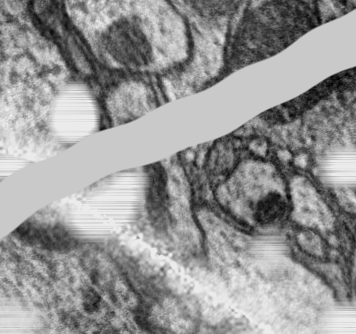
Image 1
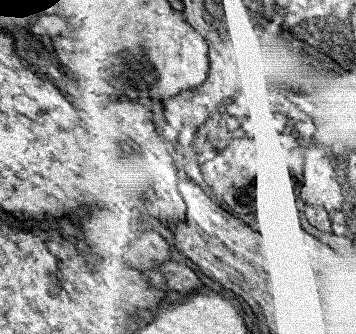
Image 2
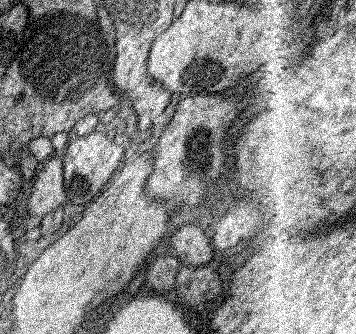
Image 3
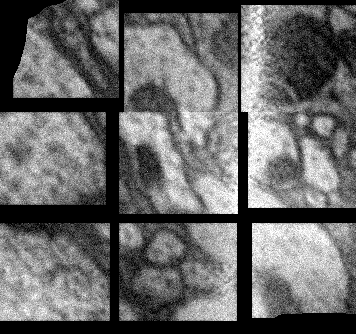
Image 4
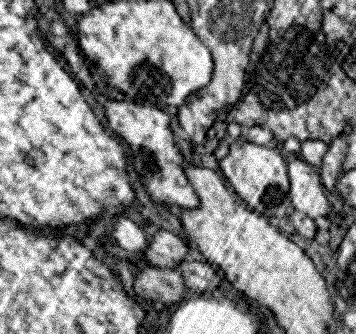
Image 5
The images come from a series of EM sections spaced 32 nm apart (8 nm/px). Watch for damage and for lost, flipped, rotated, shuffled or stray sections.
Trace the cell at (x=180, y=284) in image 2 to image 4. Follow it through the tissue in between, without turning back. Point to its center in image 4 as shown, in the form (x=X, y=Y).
(x=201, y=278)

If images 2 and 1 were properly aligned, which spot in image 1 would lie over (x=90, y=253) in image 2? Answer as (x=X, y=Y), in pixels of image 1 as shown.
(x=123, y=259)

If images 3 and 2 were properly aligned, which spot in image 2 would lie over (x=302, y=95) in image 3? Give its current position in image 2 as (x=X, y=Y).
(x=40, y=100)

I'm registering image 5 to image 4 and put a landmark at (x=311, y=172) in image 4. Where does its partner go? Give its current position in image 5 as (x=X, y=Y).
(x=300, y=198)

